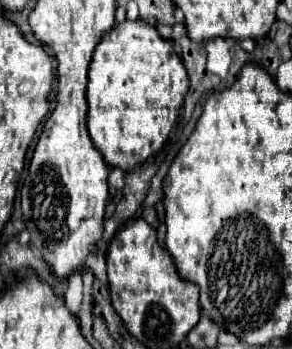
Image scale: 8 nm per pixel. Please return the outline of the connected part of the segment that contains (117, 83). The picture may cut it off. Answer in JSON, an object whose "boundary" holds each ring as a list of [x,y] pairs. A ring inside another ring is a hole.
{"boundary":[[[141,18],[115,24],[97,44],[89,66],[87,128],[109,166],[133,170],[165,144],[189,88],[181,58],[171,60],[171,56],[171,40],[165,40],[155,24]]]}

